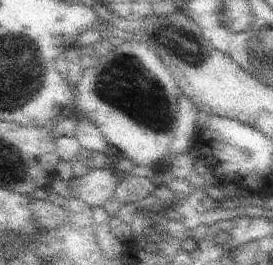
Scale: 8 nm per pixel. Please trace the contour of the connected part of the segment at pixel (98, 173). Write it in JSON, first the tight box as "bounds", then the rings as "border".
{"bounds":[70,167,119,208],"border":[[[111,167],[92,169],[80,178],[70,181],[72,194],[80,198],[90,208],[103,206],[110,200],[117,188],[119,178],[117,172]]]}

